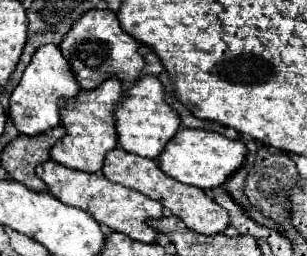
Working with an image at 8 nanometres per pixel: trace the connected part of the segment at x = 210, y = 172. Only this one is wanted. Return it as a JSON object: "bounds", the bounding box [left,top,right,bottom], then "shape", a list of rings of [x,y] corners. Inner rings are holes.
{"bounds":[158,129,246,189],"shape":[[[178,129],[178,133],[166,143],[164,151],[158,155],[158,167],[172,179],[194,185],[200,189],[220,187],[242,163],[244,163],[246,147],[240,141],[226,139],[220,133],[204,131],[204,129]]]}

